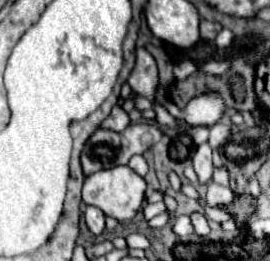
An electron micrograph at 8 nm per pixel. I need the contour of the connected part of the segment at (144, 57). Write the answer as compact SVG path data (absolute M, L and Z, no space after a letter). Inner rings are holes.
M143 47L137 49L137 63L135 63L127 83L131 85L131 89L135 93L153 101L153 95L157 89L157 65L147 49L143 49Z

